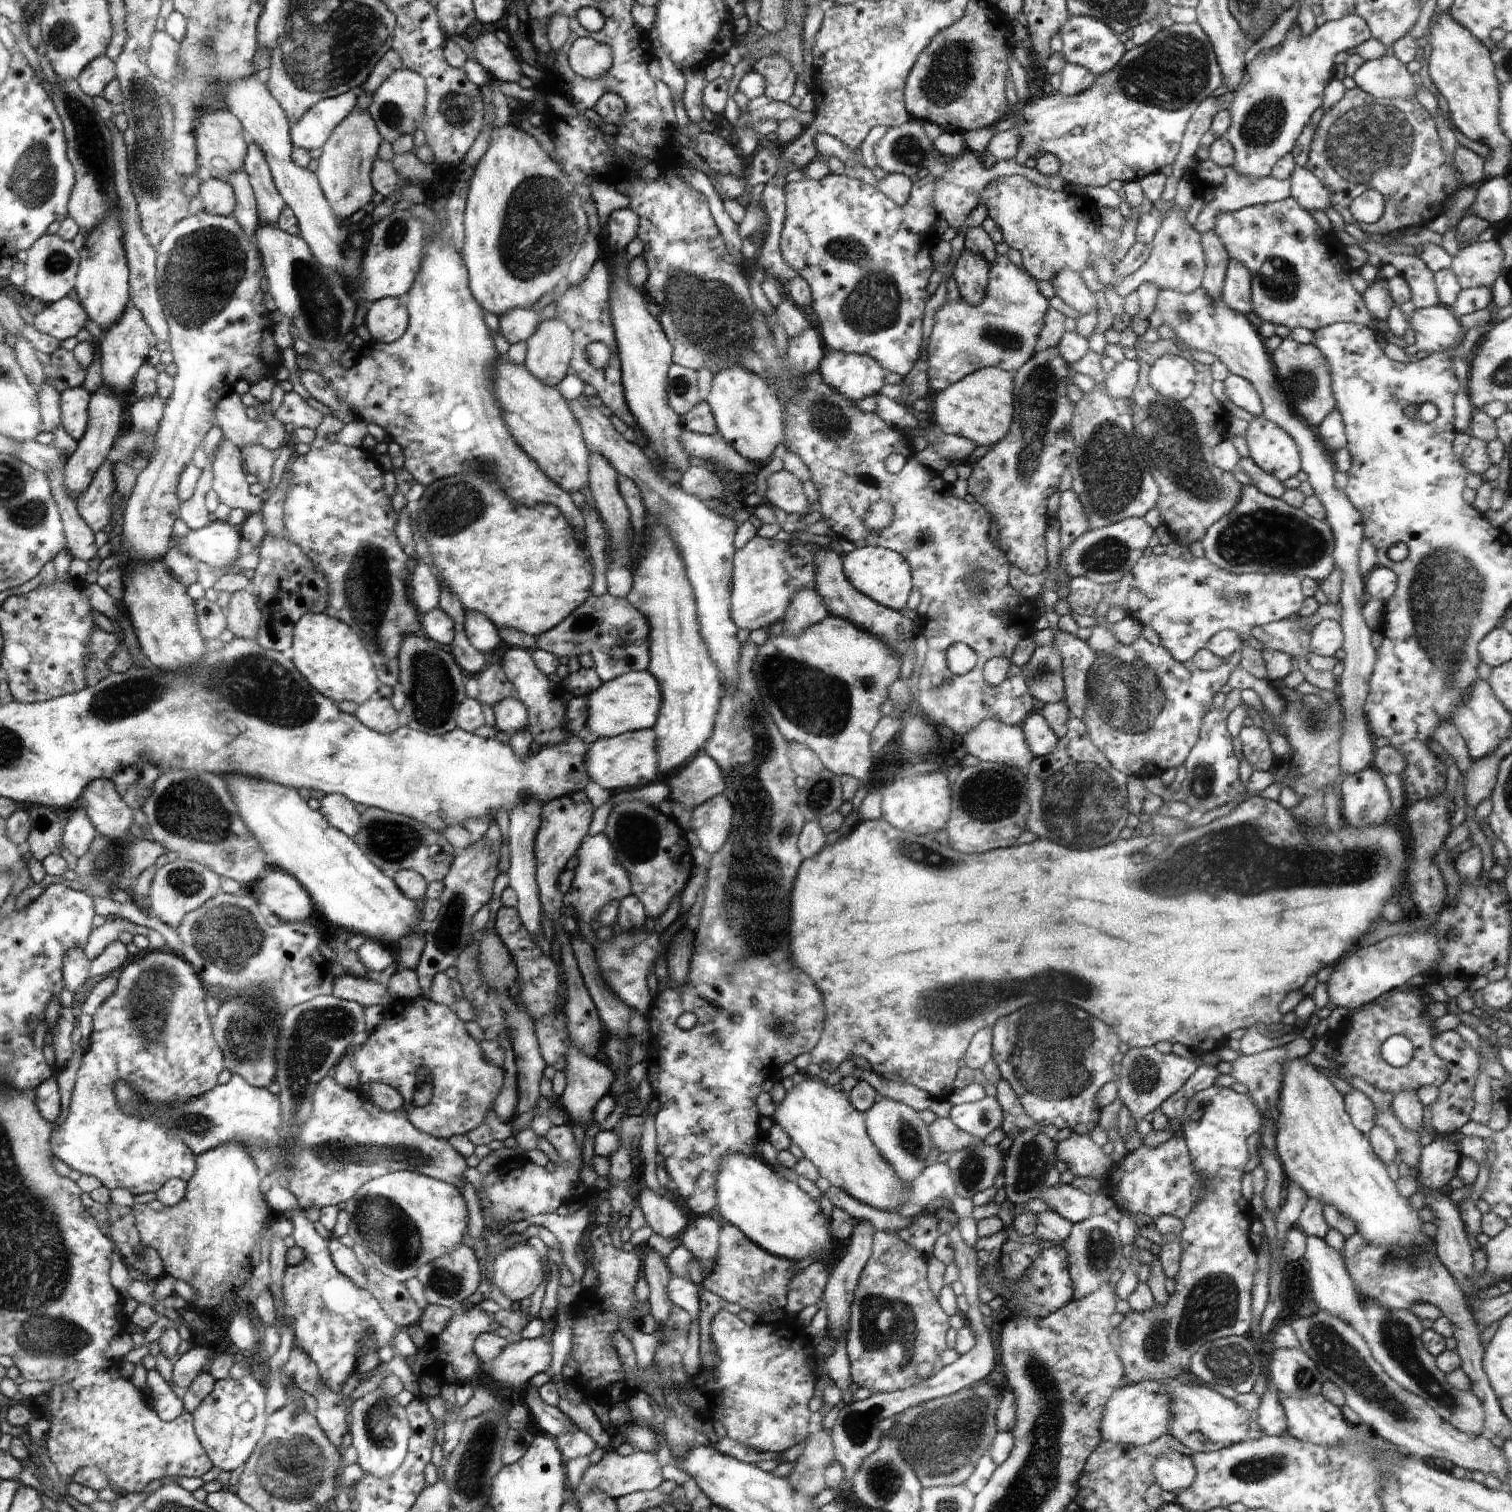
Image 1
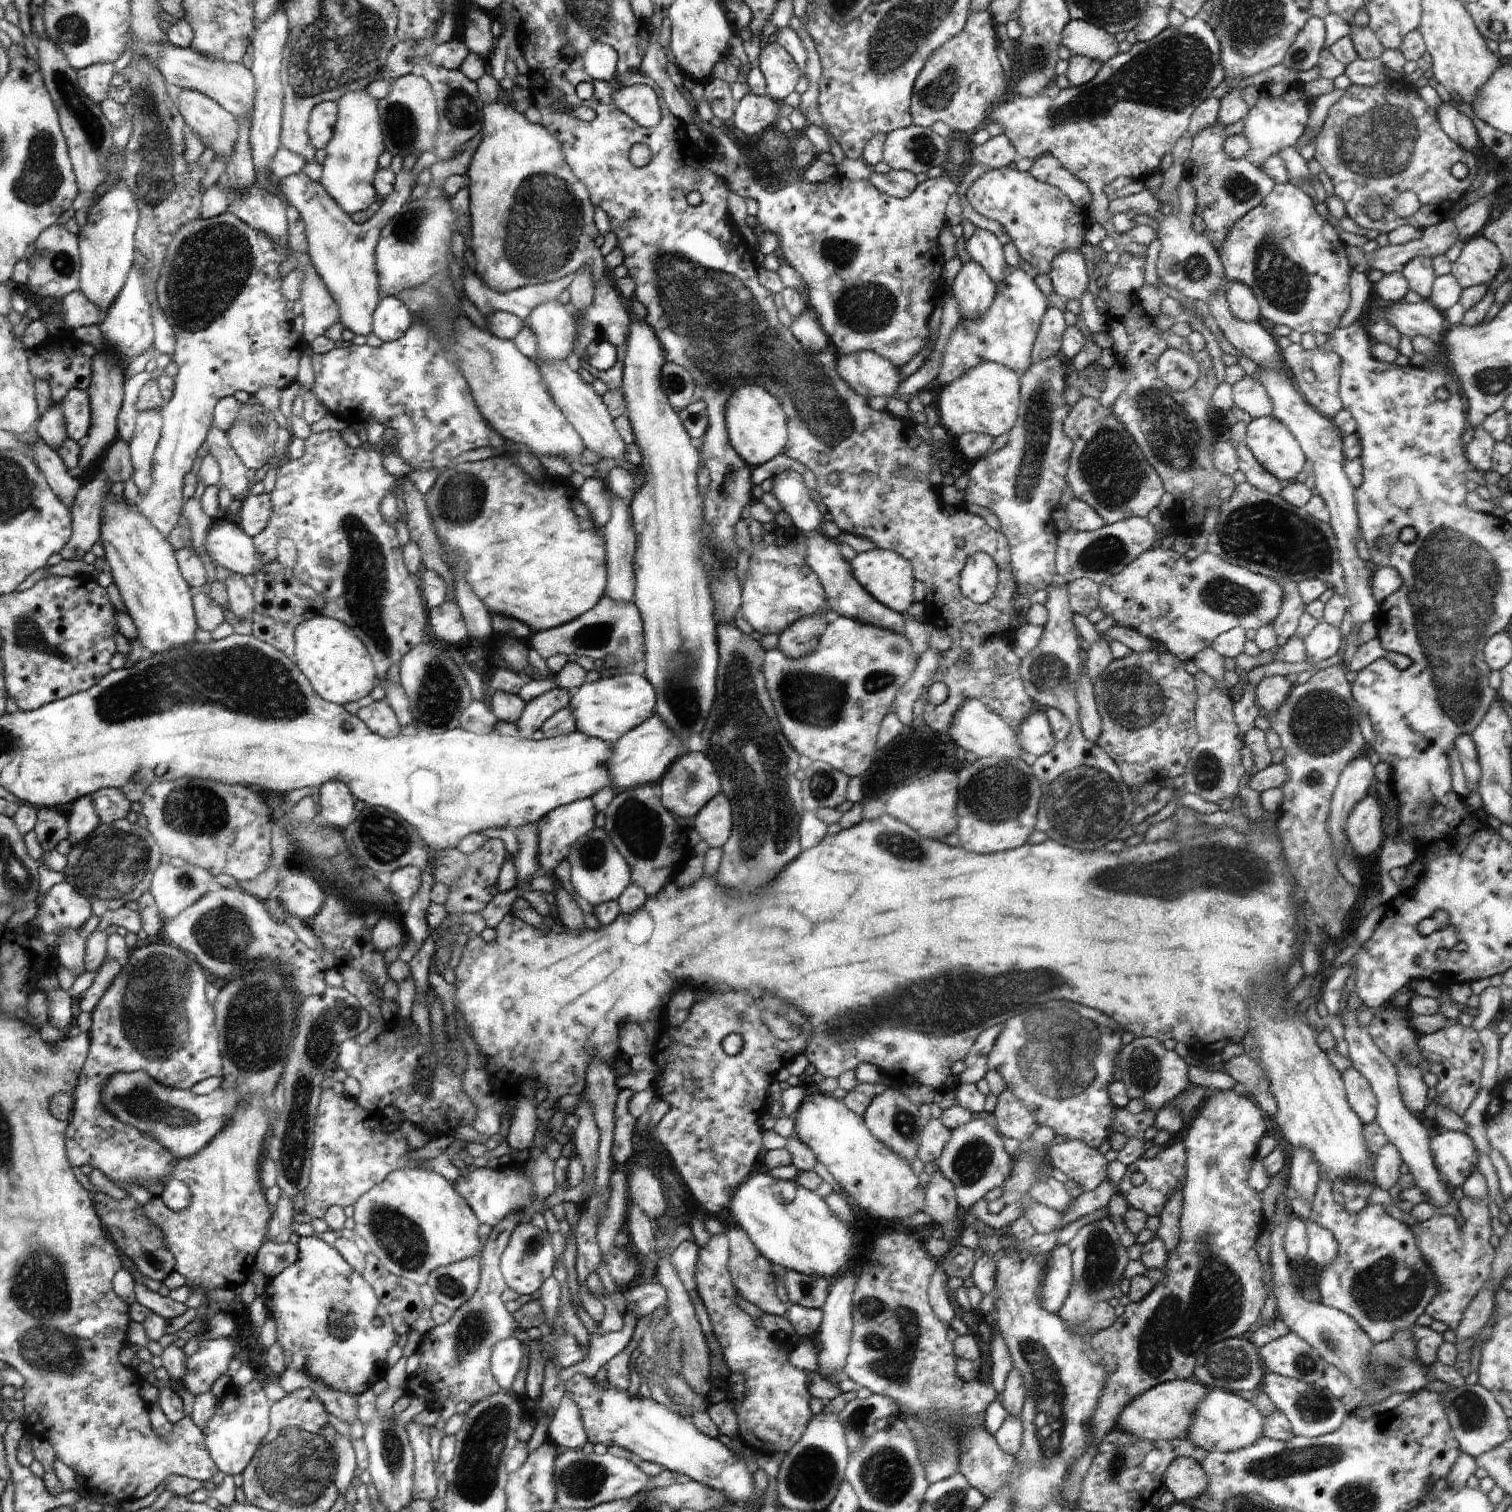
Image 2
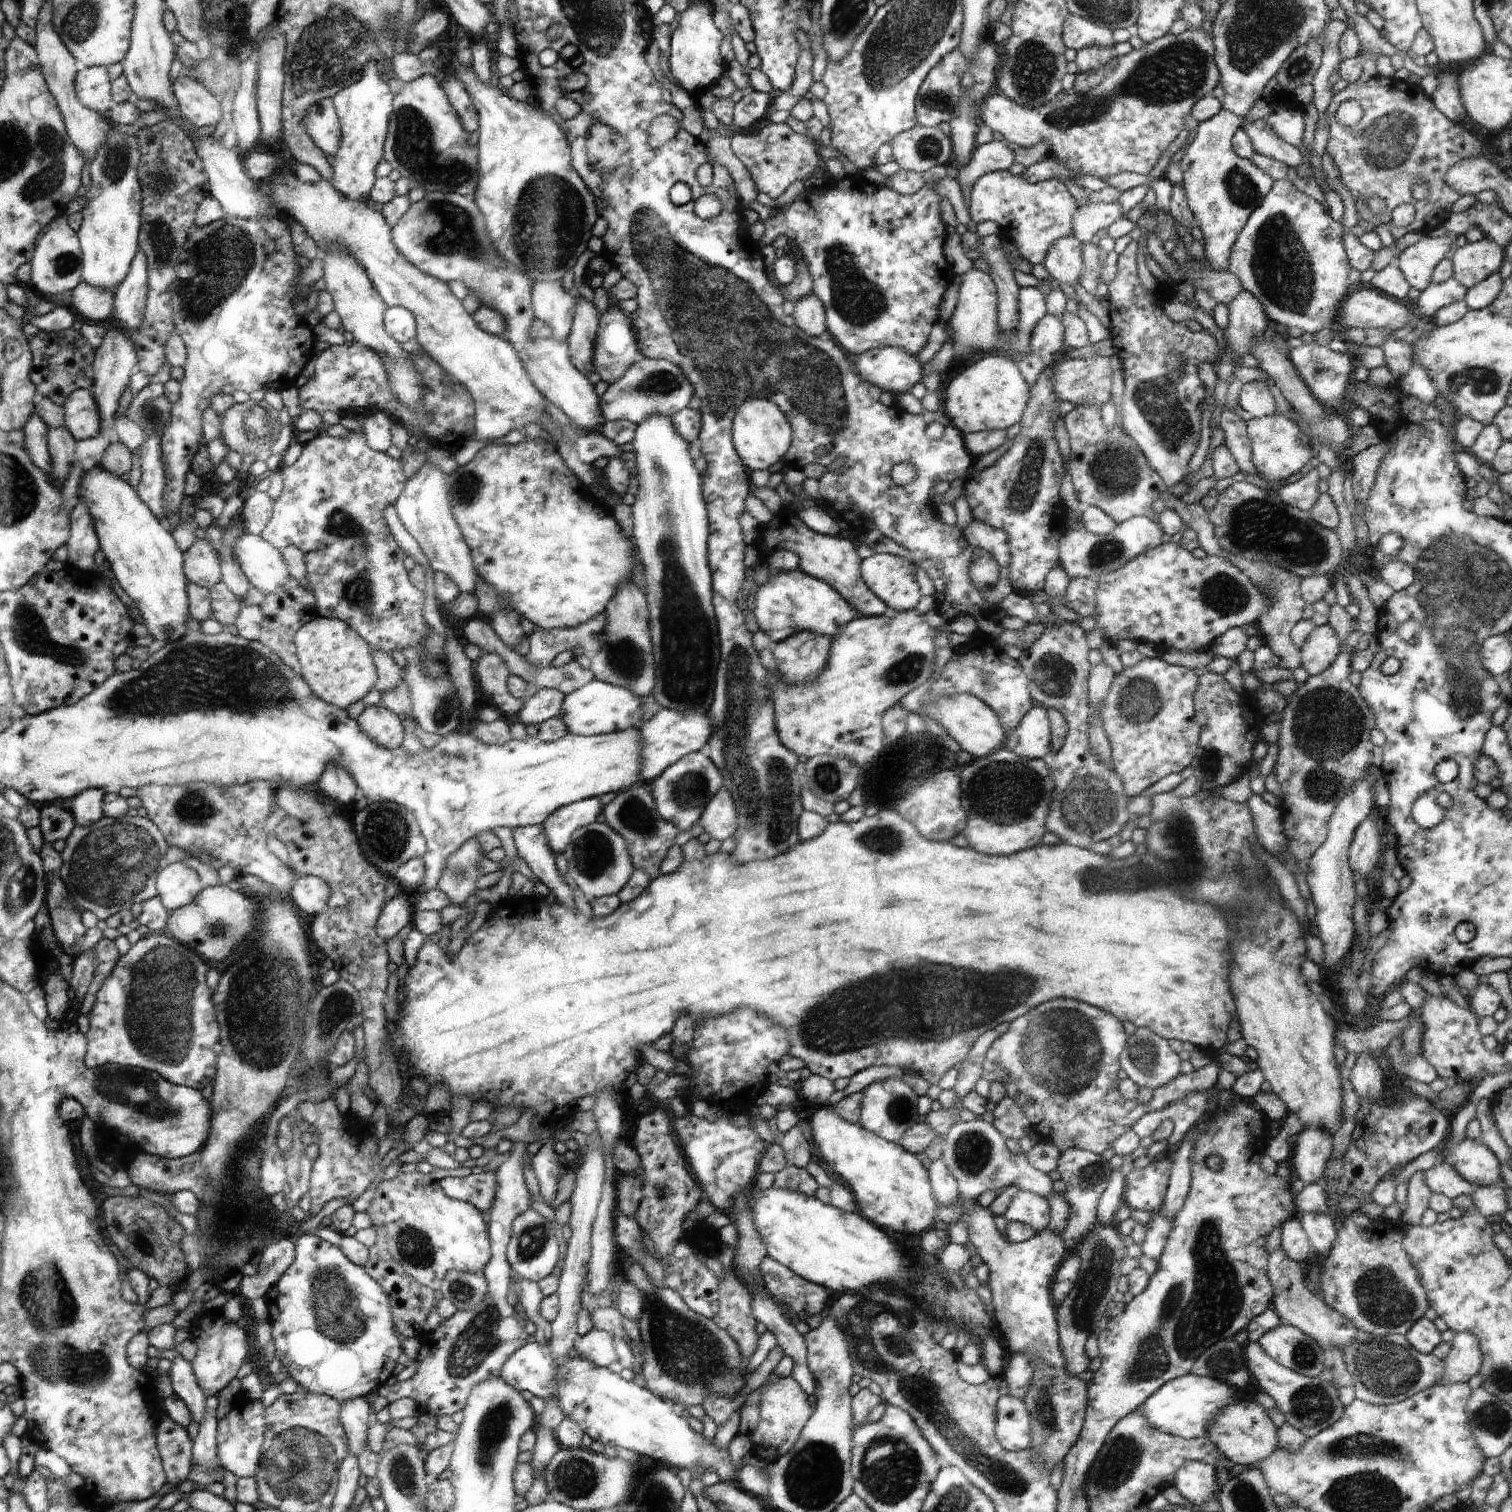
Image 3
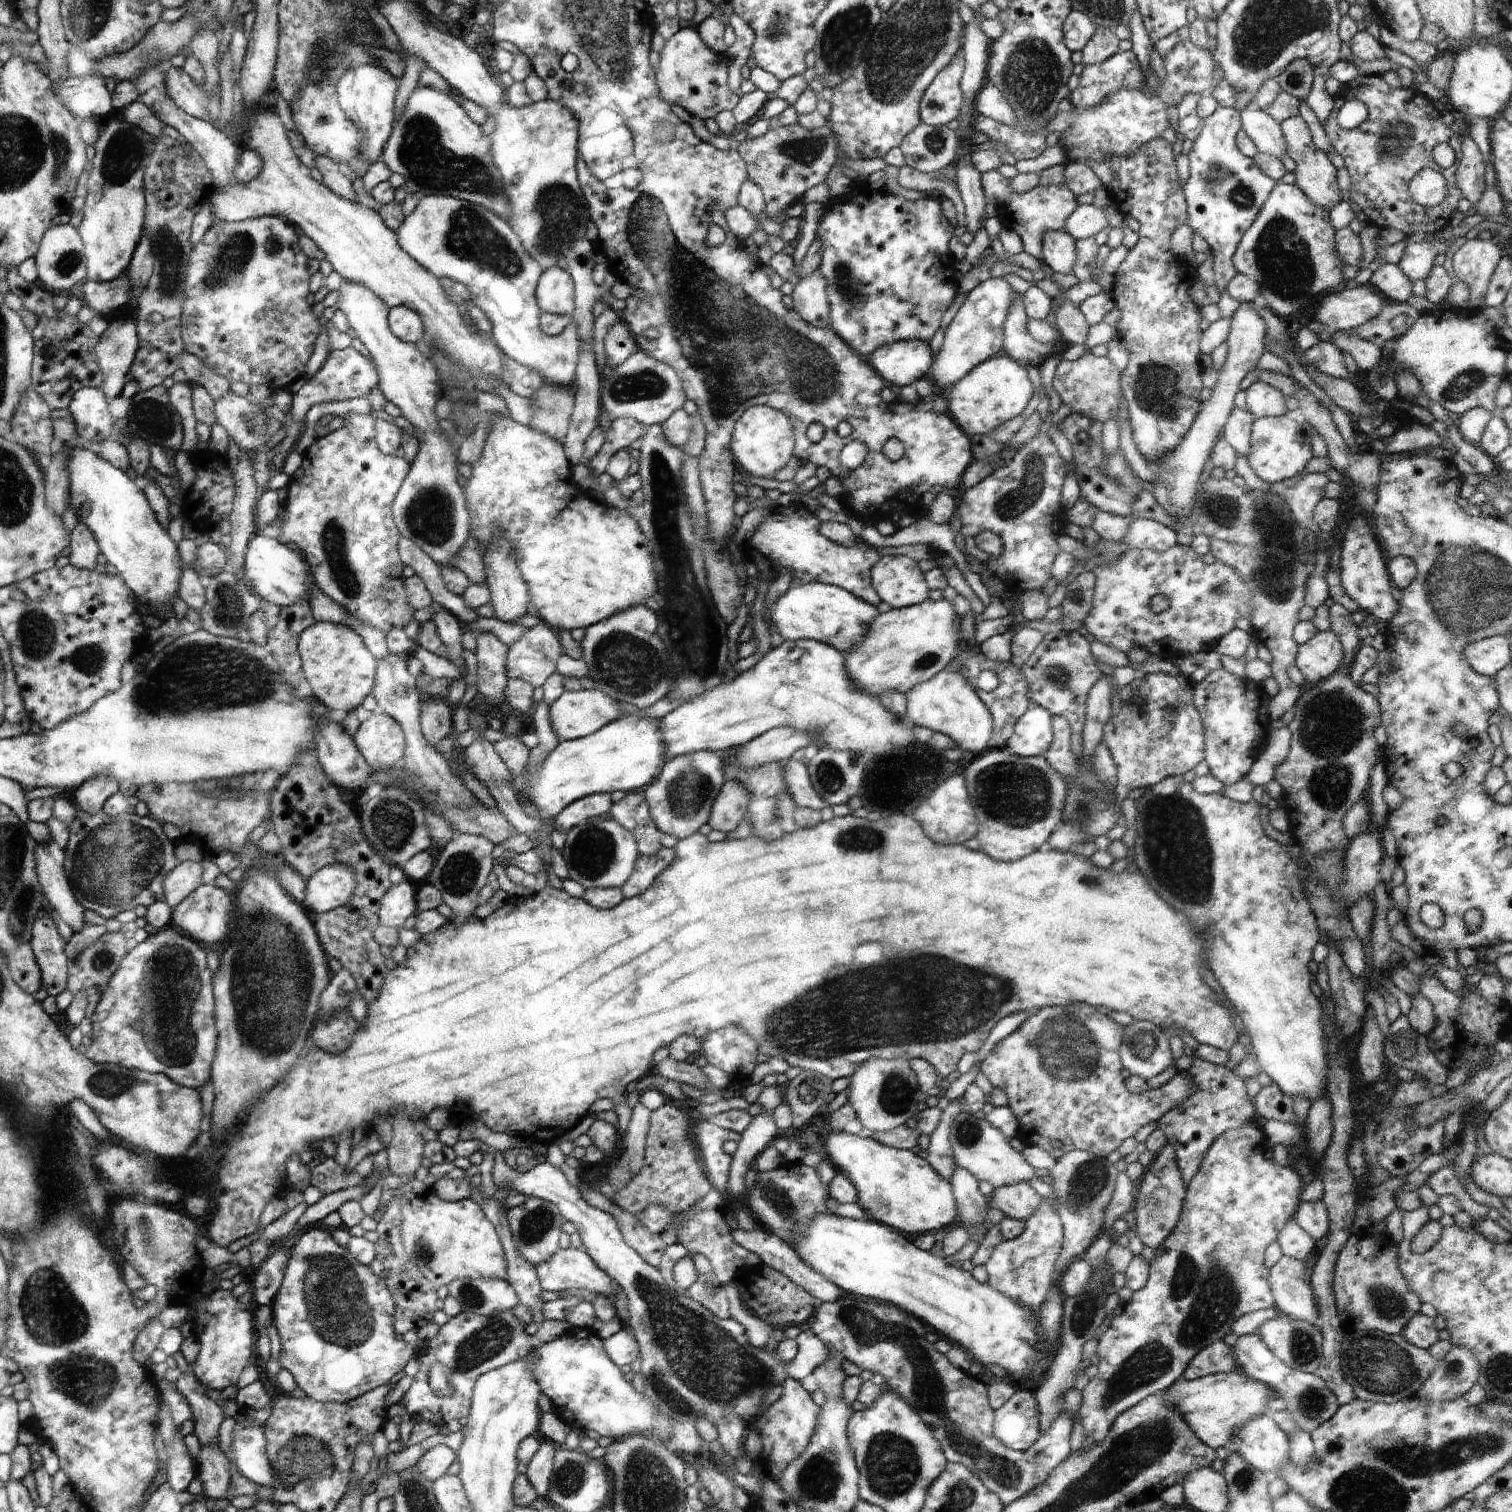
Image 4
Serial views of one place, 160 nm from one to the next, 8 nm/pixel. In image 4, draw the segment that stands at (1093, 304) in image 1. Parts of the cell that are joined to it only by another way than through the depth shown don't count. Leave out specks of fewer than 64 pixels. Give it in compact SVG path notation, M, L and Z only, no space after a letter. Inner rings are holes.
M1050 230L1041 238L1044 262L1055 272L1068 275L1076 264L1075 239L1065 231Z

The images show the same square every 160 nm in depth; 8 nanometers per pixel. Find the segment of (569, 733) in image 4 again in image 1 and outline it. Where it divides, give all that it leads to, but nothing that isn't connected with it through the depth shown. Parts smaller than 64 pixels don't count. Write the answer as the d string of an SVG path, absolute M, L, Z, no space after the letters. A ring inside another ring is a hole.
M648 669L631 671L614 678L613 681L604 682L596 692L586 697L586 700L589 700L587 727L598 738L611 738L638 730L653 729L664 704L661 684Z

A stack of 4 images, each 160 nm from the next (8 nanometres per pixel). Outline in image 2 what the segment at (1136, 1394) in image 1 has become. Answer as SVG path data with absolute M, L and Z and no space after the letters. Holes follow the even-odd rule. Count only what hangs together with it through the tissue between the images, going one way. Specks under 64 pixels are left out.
M1194 1377L1184 1381L1176 1380L1158 1384L1134 1398L1134 1401L1122 1410L1114 1430L1122 1430L1140 1440L1150 1442L1186 1439L1198 1402L1202 1402L1208 1392L1207 1387Z

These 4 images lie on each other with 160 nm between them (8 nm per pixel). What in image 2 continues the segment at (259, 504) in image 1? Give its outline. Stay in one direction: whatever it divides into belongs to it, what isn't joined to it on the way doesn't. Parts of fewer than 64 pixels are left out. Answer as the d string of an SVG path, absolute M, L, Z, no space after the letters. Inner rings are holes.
M220 428L210 430L208 450L220 470L218 487L226 488L232 498L244 499L251 486L246 478L247 469L230 445L227 434Z

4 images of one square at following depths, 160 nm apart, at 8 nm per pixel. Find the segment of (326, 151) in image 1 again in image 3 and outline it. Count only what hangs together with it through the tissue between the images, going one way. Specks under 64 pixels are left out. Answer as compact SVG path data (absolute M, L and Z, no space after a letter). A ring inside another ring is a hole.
M374 64L367 66L365 76L361 81L354 82L353 85L342 89L341 93L331 99L337 115L340 116L342 141L341 149L337 151L337 154L334 154L334 177L329 182L346 198L360 200L360 198L368 196L377 180L375 170L379 162L384 158L385 139L388 137L389 131L389 118L393 113L393 99L394 94L390 91L387 78L380 75L377 66Z

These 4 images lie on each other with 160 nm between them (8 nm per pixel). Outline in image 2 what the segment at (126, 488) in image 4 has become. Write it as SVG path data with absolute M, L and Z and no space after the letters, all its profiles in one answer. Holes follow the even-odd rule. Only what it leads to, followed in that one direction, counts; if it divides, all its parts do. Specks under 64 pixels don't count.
M111 494L104 502L104 518L102 520L101 539L106 551L105 560L112 569L112 578L116 584L122 600L128 610L128 614L134 620L138 629L137 641L143 648L152 654L168 652L168 650L181 649L182 646L192 645L194 630L196 630L196 618L192 610L192 598L190 598L190 586L185 582L177 564L176 552L169 540L158 530L145 515L142 515L134 504L116 500Z

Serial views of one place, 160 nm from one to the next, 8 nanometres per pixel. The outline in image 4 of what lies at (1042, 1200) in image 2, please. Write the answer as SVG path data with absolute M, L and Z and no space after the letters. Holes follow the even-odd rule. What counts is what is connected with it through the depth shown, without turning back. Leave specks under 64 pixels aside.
M962 1111L951 1122L949 1134L956 1166L971 1172L979 1181L986 1180L995 1188L1000 1185L1029 1182L1038 1179L1034 1175L1035 1168L1030 1166L1022 1153L1016 1151L1009 1140L985 1119L974 1117L972 1112Z

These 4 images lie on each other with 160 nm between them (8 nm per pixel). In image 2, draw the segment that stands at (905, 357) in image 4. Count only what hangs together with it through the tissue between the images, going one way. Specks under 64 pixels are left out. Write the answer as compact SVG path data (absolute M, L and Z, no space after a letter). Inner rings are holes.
M870 351L839 354L836 372L850 390L865 399L877 396L891 398L904 380L900 369L890 360Z

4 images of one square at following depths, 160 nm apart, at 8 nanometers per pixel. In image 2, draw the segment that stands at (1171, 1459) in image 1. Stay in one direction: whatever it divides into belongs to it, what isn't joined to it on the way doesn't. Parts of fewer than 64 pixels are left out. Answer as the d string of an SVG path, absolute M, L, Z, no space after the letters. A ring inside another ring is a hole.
M1185 1457L1170 1462L1170 1466L1164 1470L1162 1482L1178 1502L1196 1499L1208 1486L1206 1474L1200 1463Z

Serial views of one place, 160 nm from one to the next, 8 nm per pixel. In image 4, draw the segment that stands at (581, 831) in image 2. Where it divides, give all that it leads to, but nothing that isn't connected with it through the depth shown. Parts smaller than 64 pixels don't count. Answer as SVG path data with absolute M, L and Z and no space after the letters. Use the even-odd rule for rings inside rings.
M593 794L574 801L568 808L557 814L556 830L570 830L573 826L584 824L588 820L599 817L608 817L608 810L613 808L612 798L608 794Z

